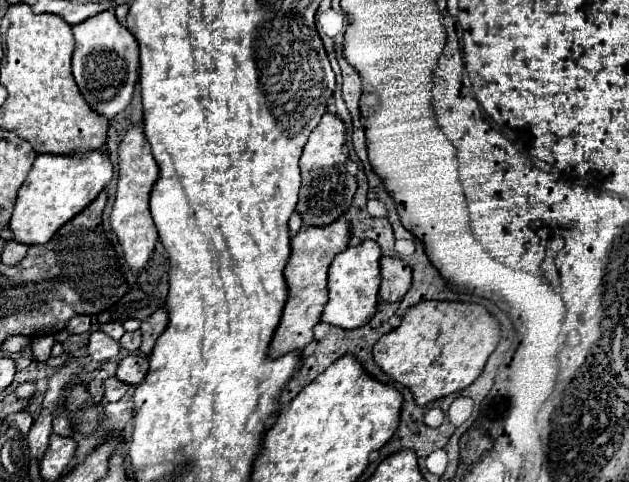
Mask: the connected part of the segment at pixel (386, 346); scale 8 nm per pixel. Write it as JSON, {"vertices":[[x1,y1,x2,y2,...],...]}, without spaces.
{"vertices":[[421,301,405,313,397,329,375,343,373,359,393,381,411,389,417,405,427,405,469,387,481,375,499,337,499,323,483,305]]}

